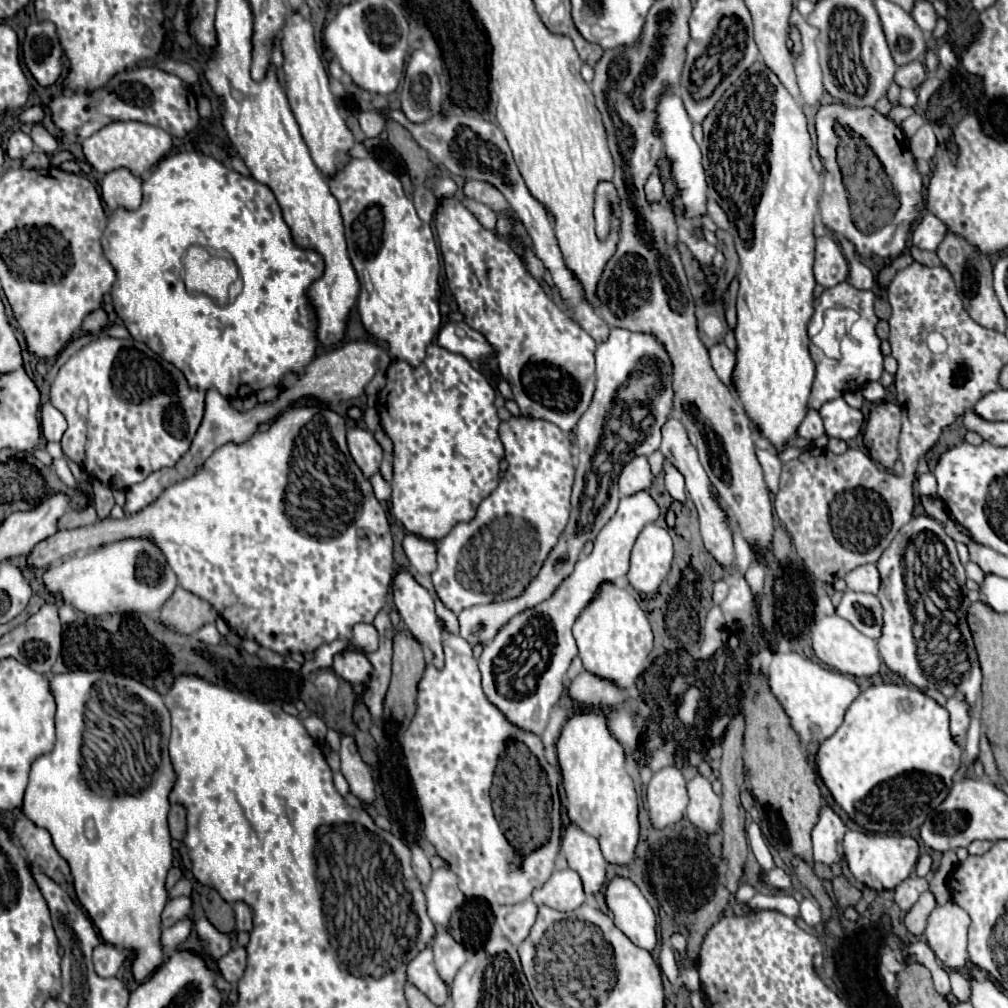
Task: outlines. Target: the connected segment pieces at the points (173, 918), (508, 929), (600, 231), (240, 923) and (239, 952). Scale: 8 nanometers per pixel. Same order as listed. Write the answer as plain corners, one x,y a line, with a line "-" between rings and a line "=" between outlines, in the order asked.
179,896
179,898
173,898
167,902
165,910
163,910
163,916
161,916
161,924
165,928
173,926
175,922
183,920
191,910
191,898
189,896
=
525,900
513,906
501,906
495,916
496,925
501,928
505,938
509,938
513,944
521,944
531,926
535,924
537,906
533,900
=
601,182
597,186
597,198
595,198
595,220
597,220
597,236
603,240
609,234
609,216
611,208
617,212
619,198
615,192
613,182
=
235,902
233,910
235,910
235,920
237,920
237,930
239,932
251,932
253,914
251,914
249,906
243,904
243,902
=
233,948
229,954
225,954
219,960
219,972
227,982
239,982
239,978
243,976
245,970
245,948

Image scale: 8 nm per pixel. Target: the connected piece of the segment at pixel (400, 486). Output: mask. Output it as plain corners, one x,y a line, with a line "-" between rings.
431,344
427,348
427,356
425,360
413,368
409,362
405,360
393,360
385,372
385,378
387,378
387,384
385,388
379,392
379,404
377,404
377,412
379,412
379,418
381,418
381,424
383,424
383,430
387,432
387,436
391,438
395,450
393,450
393,480
391,480
391,488
393,488
393,494
391,494
391,514
411,532
411,534
417,534
421,538
427,538
427,540
441,540
445,538
451,528
459,522
469,522
475,512
477,512
477,506
483,498
487,498
495,486
499,486
499,464
505,456
505,450
503,450
503,444
499,440
499,416
497,416
497,408
495,408
495,388
491,386
489,378
475,370
471,366
471,362
467,358
463,358
461,354
451,354
449,350
443,350
439,344

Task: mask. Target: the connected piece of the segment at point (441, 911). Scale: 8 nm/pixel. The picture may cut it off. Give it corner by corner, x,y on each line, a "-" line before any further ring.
437,868
431,876
431,882
425,886
427,896
427,914
433,924
447,926
451,914
457,906
463,904
465,896
457,886
457,876
449,868

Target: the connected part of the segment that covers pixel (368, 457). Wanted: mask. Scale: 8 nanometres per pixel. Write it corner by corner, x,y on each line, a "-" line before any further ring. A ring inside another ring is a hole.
349,426
347,444
349,444
349,452
353,460
357,462
357,466
363,470
367,478
379,472
383,450
381,450
381,444
375,440
375,436
369,430
361,426

